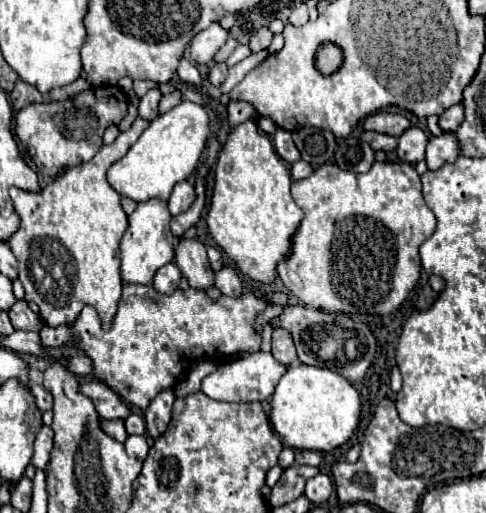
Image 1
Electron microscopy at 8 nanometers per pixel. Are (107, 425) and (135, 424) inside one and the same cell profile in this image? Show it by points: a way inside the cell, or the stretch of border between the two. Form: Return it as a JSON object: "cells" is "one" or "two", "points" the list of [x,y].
{"cells":"two","points":[[124,421],[126,432],[129,435]]}

